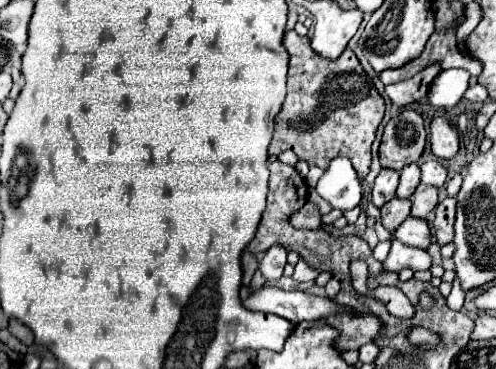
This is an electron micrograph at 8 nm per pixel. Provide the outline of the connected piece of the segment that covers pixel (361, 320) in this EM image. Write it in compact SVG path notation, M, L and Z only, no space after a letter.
M330 316L326 318L328 324L334 324L342 332L342 348L346 350L358 350L360 346L374 342L380 332L384 330L384 324L378 316Z

